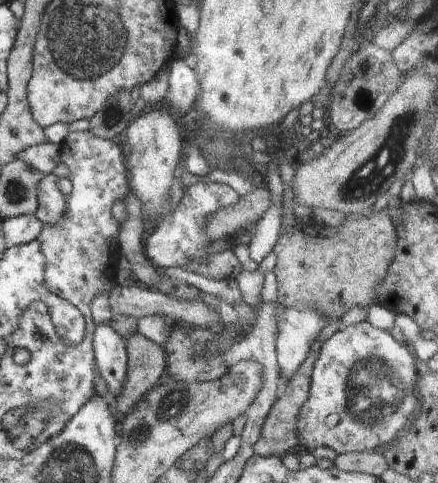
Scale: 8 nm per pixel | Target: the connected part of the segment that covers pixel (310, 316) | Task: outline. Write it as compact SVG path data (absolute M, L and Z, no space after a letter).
M278 306L277 339L275 353L277 365L287 383L295 375L299 366L310 352L311 344L318 339L321 330L327 325L320 311L296 311L286 306Z

